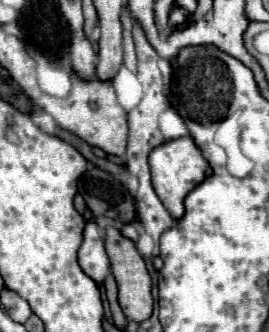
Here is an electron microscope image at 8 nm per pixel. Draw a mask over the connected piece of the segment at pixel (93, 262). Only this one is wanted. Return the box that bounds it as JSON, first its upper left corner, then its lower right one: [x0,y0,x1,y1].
[78,218,110,284]

